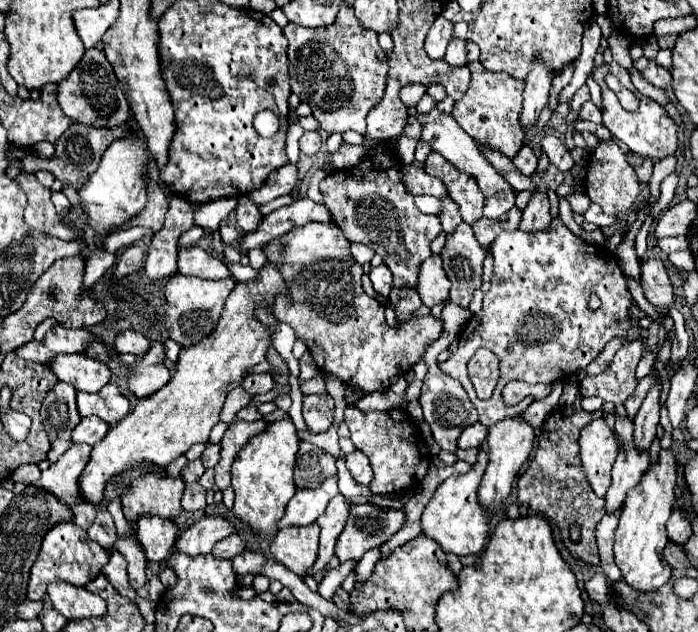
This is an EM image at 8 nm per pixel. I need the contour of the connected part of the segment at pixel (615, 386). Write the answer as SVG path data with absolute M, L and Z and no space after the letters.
M632 341L624 349L616 353L610 367L600 375L588 375L580 383L580 395L590 397L598 395L604 401L612 401L616 405L624 405L624 401L634 393L638 379L636 379L636 365L642 359L644 341Z

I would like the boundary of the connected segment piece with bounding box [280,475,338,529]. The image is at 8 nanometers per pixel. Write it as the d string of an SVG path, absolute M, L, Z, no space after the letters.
M330 475L318 489L296 491L296 495L288 503L284 519L280 521L280 529L314 523L320 517L320 513L324 513L328 501L336 495L338 495L338 475Z

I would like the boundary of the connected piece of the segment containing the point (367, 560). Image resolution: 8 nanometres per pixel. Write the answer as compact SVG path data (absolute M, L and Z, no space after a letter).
M380 547L370 549L356 565L356 581L366 581L378 561L380 561Z

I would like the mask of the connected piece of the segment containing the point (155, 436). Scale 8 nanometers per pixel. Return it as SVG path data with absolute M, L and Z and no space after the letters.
M264 265L252 283L238 283L226 301L226 309L216 325L216 331L208 335L200 345L184 347L180 351L176 373L166 387L140 399L134 411L116 423L108 435L94 445L90 461L80 475L80 497L94 507L102 503L102 493L108 481L136 465L150 463L162 471L182 457L192 445L206 443L212 427L218 423L224 397L234 387L242 385L250 373L270 373L266 361L266 349L270 347L270 331L254 317L254 303L272 309L276 295L286 293L286 285L274 265Z

